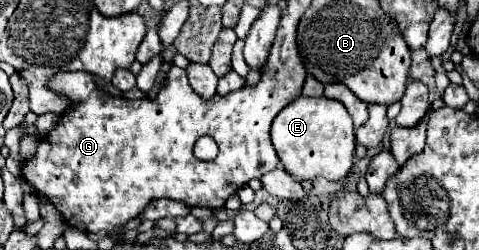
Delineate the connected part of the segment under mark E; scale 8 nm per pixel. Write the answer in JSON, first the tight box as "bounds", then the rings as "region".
{"bounds":[271,97,355,181],"region":[[[297,97],[285,109],[277,113],[271,125],[273,147],[285,167],[295,179],[315,179],[325,177],[329,181],[341,181],[351,165],[355,155],[355,127],[343,103],[327,97]]]}

